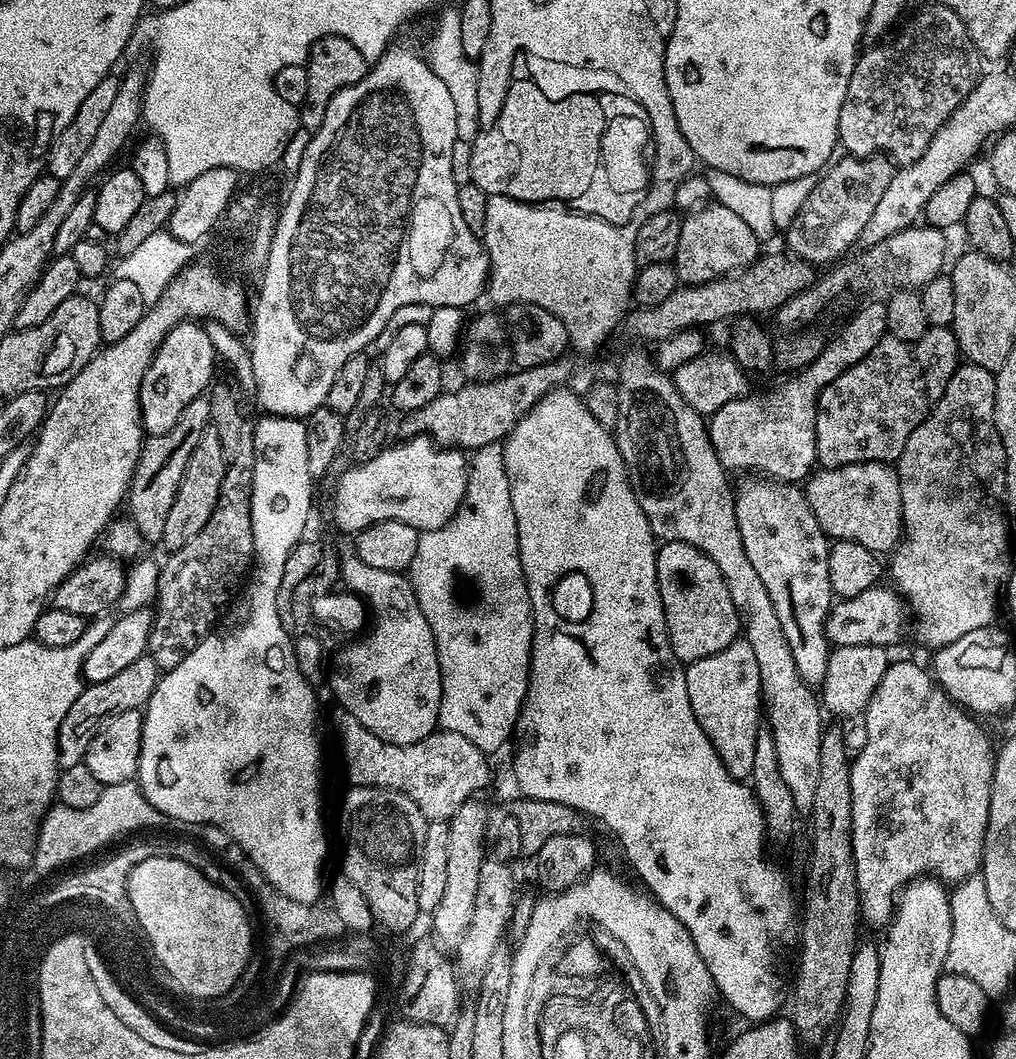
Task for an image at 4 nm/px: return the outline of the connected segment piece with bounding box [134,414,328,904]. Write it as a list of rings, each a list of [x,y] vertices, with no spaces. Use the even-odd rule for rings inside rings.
[[[264,414],[261,415],[261,417],[261,420],[258,421],[253,428],[251,425],[250,428],[250,434],[252,430],[252,448],[250,447],[250,491],[248,494],[248,506],[250,508],[250,522],[252,523],[252,555],[254,557],[254,563],[250,568],[252,577],[249,578],[248,585],[244,588],[244,593],[242,593],[232,605],[230,605],[231,603],[227,605],[227,608],[229,607],[228,613],[226,613],[224,617],[222,617],[223,615],[219,617],[219,620],[221,619],[220,625],[218,625],[213,632],[205,631],[203,635],[189,647],[188,651],[185,652],[184,657],[181,658],[173,668],[167,669],[167,671],[157,679],[156,684],[152,688],[148,703],[143,705],[142,708],[142,719],[140,721],[140,753],[138,754],[138,764],[136,766],[134,780],[135,783],[139,784],[140,792],[148,799],[150,806],[154,806],[160,811],[161,817],[168,819],[169,816],[170,819],[181,820],[184,824],[197,824],[197,826],[213,824],[214,826],[218,826],[223,832],[229,835],[231,843],[237,844],[237,846],[252,859],[254,866],[258,866],[260,873],[270,881],[277,891],[289,896],[290,899],[296,902],[315,904],[321,899],[320,891],[323,893],[326,888],[326,878],[324,880],[323,872],[324,859],[328,856],[328,836],[324,833],[324,748],[320,745],[320,712],[316,709],[317,689],[308,683],[308,679],[304,677],[302,670],[298,670],[298,662],[294,658],[294,646],[292,645],[293,637],[290,635],[289,629],[285,628],[282,618],[276,609],[276,595],[280,589],[280,579],[284,573],[284,563],[286,562],[289,552],[291,552],[296,543],[305,535],[304,519],[307,518],[308,511],[312,508],[312,480],[314,480],[314,474],[308,468],[308,459],[306,458],[306,426],[304,425],[303,419],[294,416],[276,416],[273,414]]]

